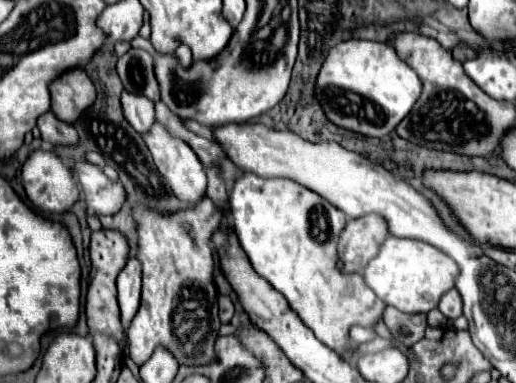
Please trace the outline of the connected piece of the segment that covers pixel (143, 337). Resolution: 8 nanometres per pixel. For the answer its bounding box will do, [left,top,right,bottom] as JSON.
[129,197,229,365]

